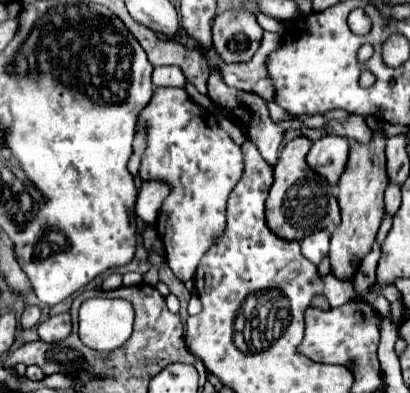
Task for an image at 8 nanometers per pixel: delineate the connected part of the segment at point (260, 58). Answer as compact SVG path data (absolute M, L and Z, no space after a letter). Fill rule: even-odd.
M266 31L260 41L260 49L248 63L220 63L220 59L212 61L216 51L208 51L208 55L204 57L210 61L210 67L220 67L224 81L228 85L238 87L242 91L252 91L260 95L264 101L276 101L276 89L268 75L266 61L268 61L268 55L276 51L276 47L280 47L280 39L282 39L280 33Z

